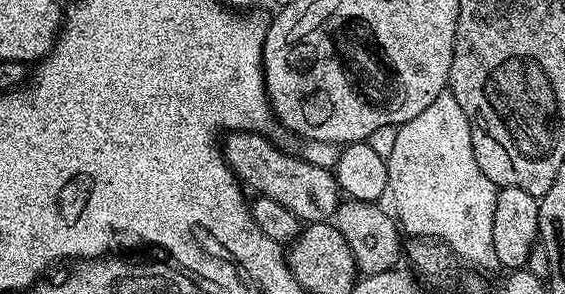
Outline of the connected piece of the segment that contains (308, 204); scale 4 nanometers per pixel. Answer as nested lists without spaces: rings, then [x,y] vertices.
[[[251,130],[227,133],[220,145],[230,171],[243,187],[250,189],[251,186],[255,195],[276,200],[276,204],[284,204],[284,208],[288,208],[288,212],[295,214],[303,224],[333,219],[340,205],[340,191],[333,169],[312,164],[297,153],[281,154],[270,140],[269,137]]]

